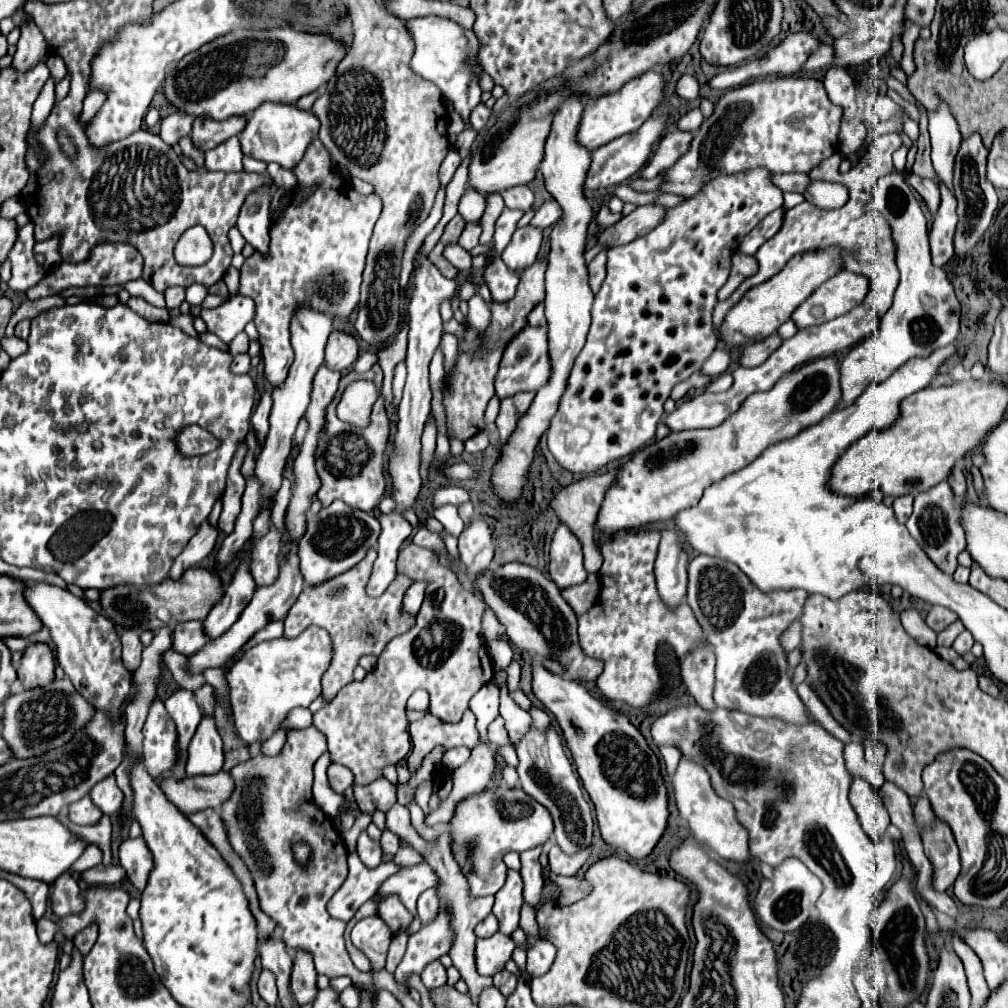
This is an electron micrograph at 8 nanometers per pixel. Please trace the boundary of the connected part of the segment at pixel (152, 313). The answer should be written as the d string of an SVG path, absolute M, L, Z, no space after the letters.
M131 298L129 308L133 308L133 312L137 312L139 316L143 316L151 322L167 322L169 320L167 308L155 308L155 306L147 304L143 298Z

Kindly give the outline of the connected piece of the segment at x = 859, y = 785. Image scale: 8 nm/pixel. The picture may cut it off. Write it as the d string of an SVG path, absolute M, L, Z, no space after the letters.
M853 776L849 800L859 816L863 830L869 834L869 838L877 840L881 834L885 834L885 830L889 826L889 814L887 814L883 802L879 800L877 792L865 778Z

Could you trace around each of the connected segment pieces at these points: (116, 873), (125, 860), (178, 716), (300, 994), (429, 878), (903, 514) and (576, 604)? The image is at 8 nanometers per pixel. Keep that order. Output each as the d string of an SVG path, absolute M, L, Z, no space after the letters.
M97 864L97 866L93 866L81 874L81 878L87 886L109 886L109 884L123 880L123 876L125 876L125 870L121 866L107 868L103 864Z
M143 836L127 838L119 846L119 864L127 870L133 886L141 892L145 888L149 872L153 868L153 858L151 858L147 844L143 842Z
M177 690L175 694L171 694L167 700L165 700L165 708L167 712L171 714L171 718L175 720L177 724L177 734L179 734L179 740L177 740L177 748L179 748L179 754L181 754L181 762L175 766L175 770L171 770L169 774L165 776L177 776L177 778L183 778L185 776L185 760L187 760L187 746L189 746L189 740L197 728L197 724L201 722L201 710L193 698L193 692L189 690Z
M295 950L293 972L291 972L291 992L301 1006L315 1000L317 996L315 980L317 980L317 974L315 974L315 966L311 966L311 954L303 954L303 950Z
M423 862L419 866L413 866L409 870L401 870L401 872L389 876L379 886L377 894L383 894L383 896L397 894L397 896L401 896L401 902L415 918L408 928L408 934L412 935L421 926L421 922L417 920L417 914L415 914L415 902L417 902L421 892L425 892L427 888L433 888L435 884L437 884L437 878L435 878L431 866L427 866L427 862Z
M899 496L899 498L895 498L893 510L895 510L895 518L901 524L905 524L907 518L911 516L911 512L913 512L913 496Z
M589 574L589 578L579 584L579 586L571 586L567 590L561 590L561 596L569 602L569 606L575 610L577 616L581 616L583 612L587 612L595 600L597 600L597 594L599 594L599 588L601 588L601 582L599 582L599 576L597 574Z

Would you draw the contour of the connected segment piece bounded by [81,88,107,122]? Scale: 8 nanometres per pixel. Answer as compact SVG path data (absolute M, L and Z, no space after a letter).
M99 88L91 90L91 92L87 94L87 98L85 98L85 106L83 106L81 118L83 118L85 122L89 122L89 120L99 112L99 108L103 106L105 100L107 100L107 94L105 94L103 90L99 90Z

